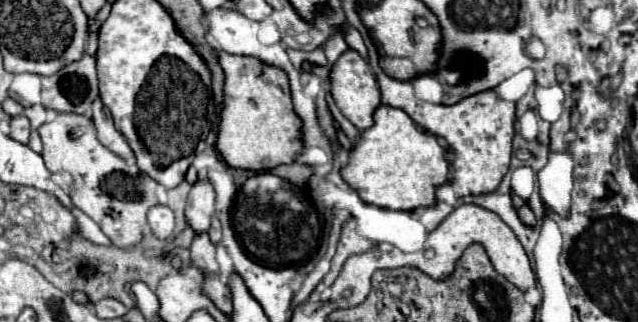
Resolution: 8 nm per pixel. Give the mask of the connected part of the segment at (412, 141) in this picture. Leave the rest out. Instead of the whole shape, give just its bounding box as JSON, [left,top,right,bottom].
[341,106,449,210]

